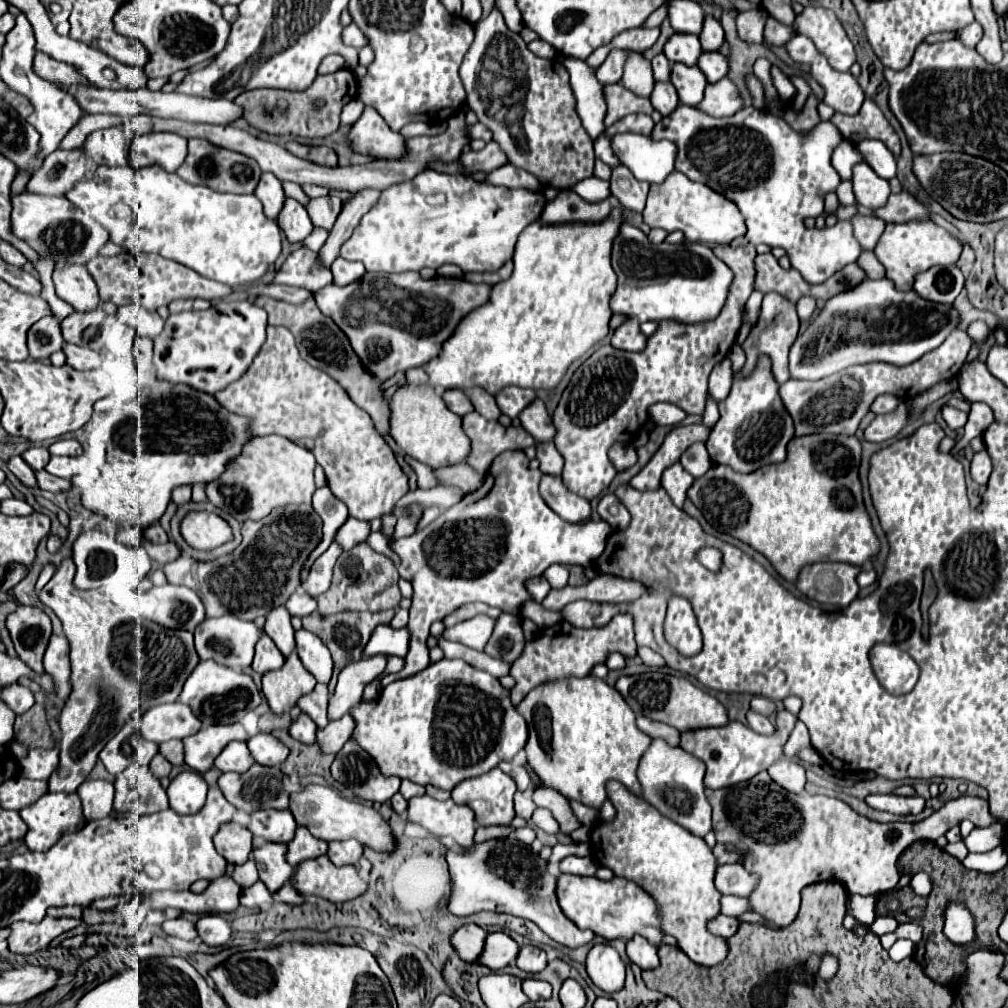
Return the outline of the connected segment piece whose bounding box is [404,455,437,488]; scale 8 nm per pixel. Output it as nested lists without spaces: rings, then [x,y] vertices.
[[[407,455],[404,456],[404,460],[415,470],[419,488],[433,488],[433,486],[437,486],[437,480],[435,480],[433,470],[429,466],[423,466],[421,462],[417,462],[417,460],[413,460],[413,458],[409,458]]]

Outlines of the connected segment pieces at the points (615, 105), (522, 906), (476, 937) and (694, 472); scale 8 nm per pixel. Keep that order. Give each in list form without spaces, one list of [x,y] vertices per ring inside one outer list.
[[[621,84],[605,86],[605,104],[607,104],[605,126],[615,124],[619,118],[623,118],[627,114],[637,114],[637,112],[651,114],[653,112],[653,106],[651,106],[649,98],[635,96],[627,88],[623,88]]]
[[[513,838],[511,840],[489,840],[483,844],[473,844],[467,852],[447,852],[449,872],[453,880],[453,896],[449,902],[449,912],[455,916],[469,916],[477,912],[497,912],[515,918],[525,918],[535,922],[551,940],[567,946],[579,948],[595,938],[591,930],[579,930],[571,920],[565,918],[555,896],[555,876],[547,872],[547,862],[531,852],[529,846]]]
[[[465,924],[451,936],[451,946],[457,952],[457,956],[465,962],[475,962],[479,954],[483,952],[487,932],[477,924]]]
[[[697,442],[697,444],[689,446],[681,456],[681,466],[695,478],[703,476],[711,466],[711,460],[709,460],[705,444]]]

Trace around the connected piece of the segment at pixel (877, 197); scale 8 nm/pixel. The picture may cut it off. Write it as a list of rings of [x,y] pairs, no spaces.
[[[865,162],[853,166],[851,182],[853,182],[855,200],[867,208],[881,208],[891,194],[889,182],[879,178]]]

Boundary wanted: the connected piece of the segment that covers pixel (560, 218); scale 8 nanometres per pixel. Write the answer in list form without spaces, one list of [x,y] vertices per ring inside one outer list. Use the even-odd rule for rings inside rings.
[[[561,190],[555,200],[551,200],[543,214],[541,222],[547,224],[561,224],[561,222],[601,222],[607,218],[611,208],[621,208],[617,198],[609,196],[601,202],[589,204],[581,196],[577,196],[573,190]]]

